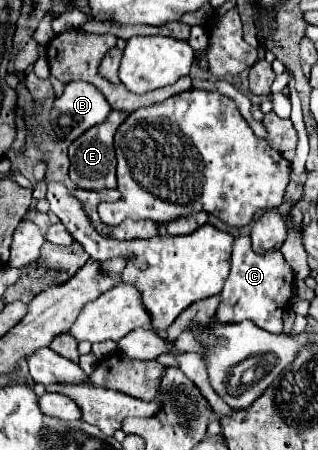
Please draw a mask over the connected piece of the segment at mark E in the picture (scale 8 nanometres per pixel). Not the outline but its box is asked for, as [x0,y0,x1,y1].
[69,110,127,190]

